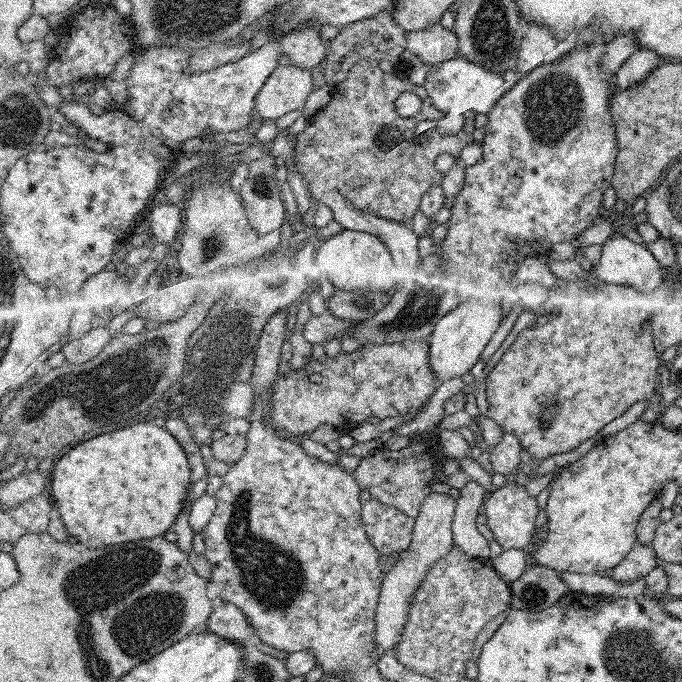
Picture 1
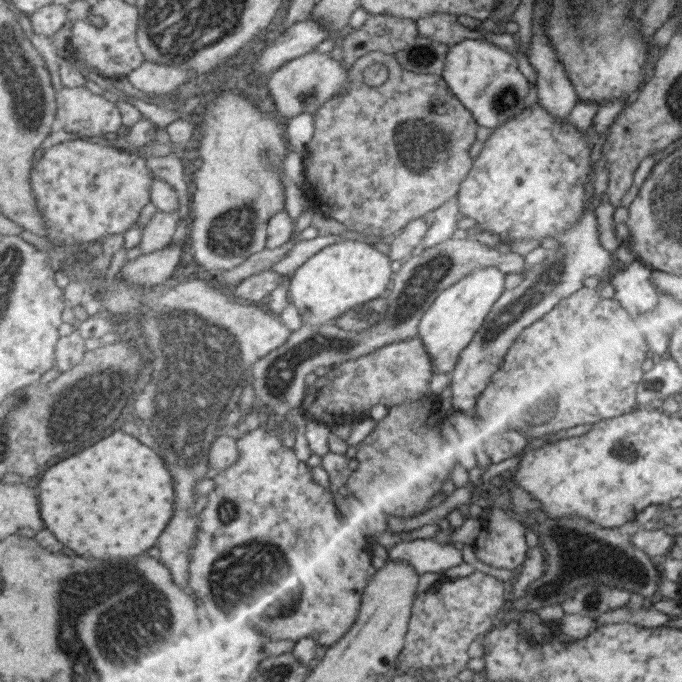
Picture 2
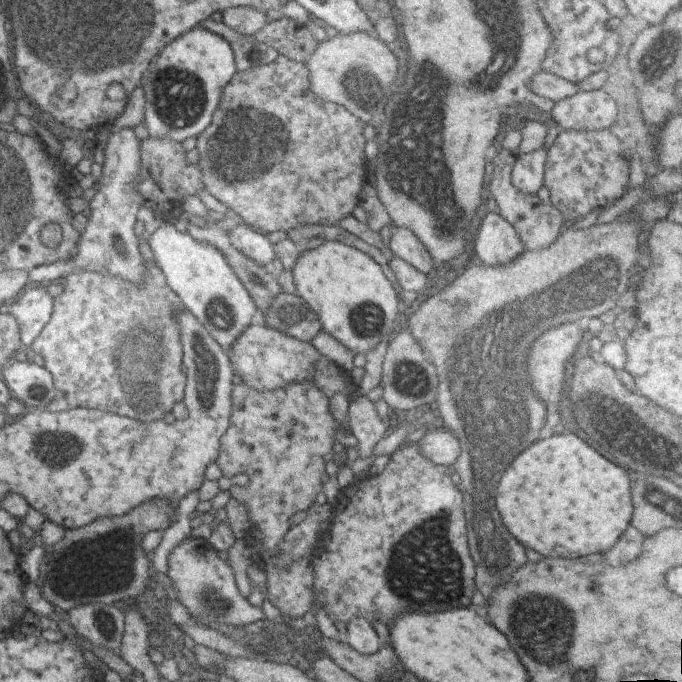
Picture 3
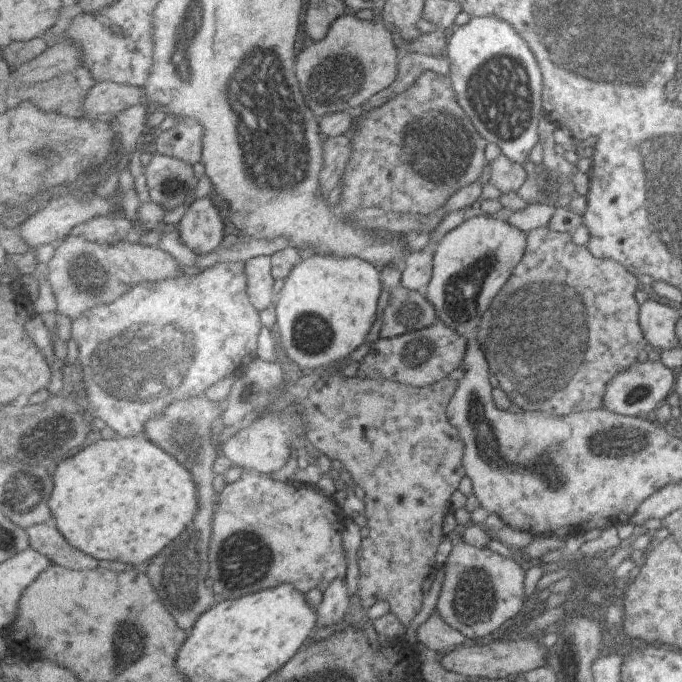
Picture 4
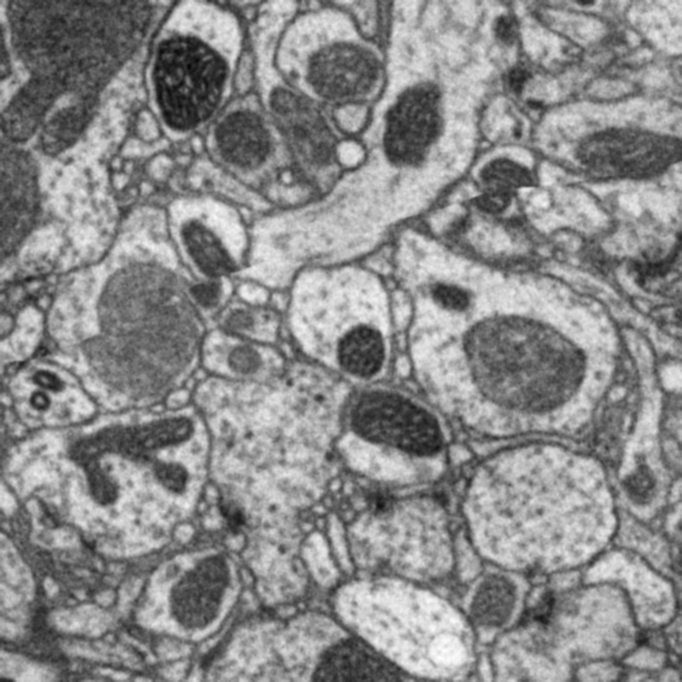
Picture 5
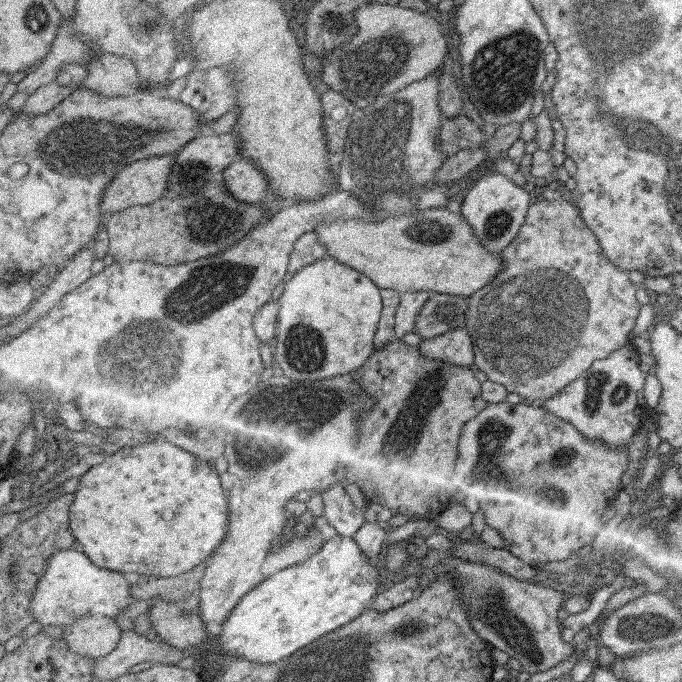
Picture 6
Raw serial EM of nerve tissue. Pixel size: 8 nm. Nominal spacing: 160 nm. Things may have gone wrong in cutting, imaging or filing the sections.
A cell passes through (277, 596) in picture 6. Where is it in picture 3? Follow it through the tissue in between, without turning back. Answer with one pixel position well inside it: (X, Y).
(470, 666)

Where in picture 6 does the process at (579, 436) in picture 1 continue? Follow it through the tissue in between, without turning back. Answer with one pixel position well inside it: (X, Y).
(558, 306)

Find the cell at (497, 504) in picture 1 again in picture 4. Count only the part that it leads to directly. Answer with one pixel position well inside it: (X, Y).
(481, 591)

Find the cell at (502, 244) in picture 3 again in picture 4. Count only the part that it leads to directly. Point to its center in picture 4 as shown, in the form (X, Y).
(202, 227)

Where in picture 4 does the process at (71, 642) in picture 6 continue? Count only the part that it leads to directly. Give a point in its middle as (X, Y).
(110, 628)

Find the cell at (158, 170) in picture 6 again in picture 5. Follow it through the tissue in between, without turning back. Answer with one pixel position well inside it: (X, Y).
(548, 204)

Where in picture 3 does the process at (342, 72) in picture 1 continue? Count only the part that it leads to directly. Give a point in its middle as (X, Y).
(294, 41)

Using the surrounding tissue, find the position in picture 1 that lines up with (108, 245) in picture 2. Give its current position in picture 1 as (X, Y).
(96, 249)

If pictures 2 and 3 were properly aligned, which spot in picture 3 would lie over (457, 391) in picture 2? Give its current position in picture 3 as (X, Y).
(220, 388)

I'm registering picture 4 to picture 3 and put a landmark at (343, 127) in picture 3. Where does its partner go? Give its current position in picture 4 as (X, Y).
(338, 127)

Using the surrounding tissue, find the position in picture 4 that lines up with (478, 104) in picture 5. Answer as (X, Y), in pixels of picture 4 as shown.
(214, 107)

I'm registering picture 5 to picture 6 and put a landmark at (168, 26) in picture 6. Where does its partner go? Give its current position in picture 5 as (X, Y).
(518, 25)

